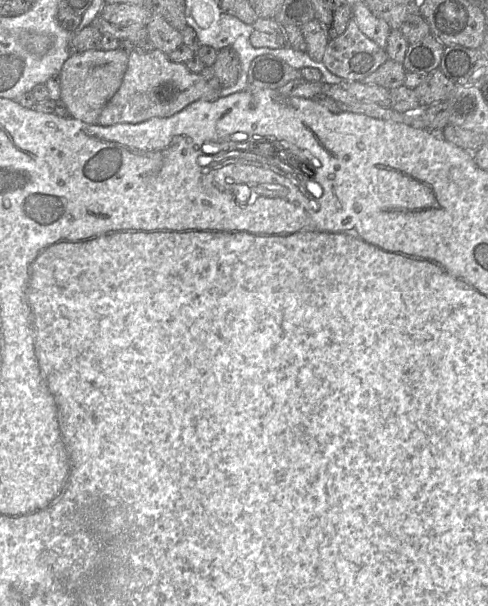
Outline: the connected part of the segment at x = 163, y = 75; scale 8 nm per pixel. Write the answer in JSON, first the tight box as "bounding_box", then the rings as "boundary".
{"bounding_box":[96,48,217,126],"boundary":[[[156,48],[149,53],[133,51],[128,56],[127,69],[118,91],[105,105],[96,124],[111,126],[171,117],[197,100],[215,100],[217,92],[200,73],[191,72],[184,63],[172,62],[164,52]]]}

